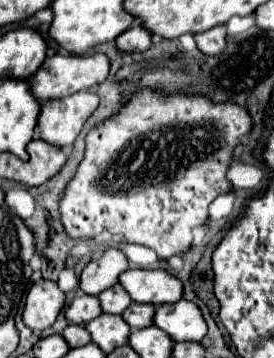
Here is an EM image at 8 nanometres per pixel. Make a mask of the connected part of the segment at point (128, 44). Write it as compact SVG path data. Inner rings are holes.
M135 20L126 34L120 34L116 38L116 44L124 52L144 52L152 44L152 32L148 28L142 28L142 23Z

